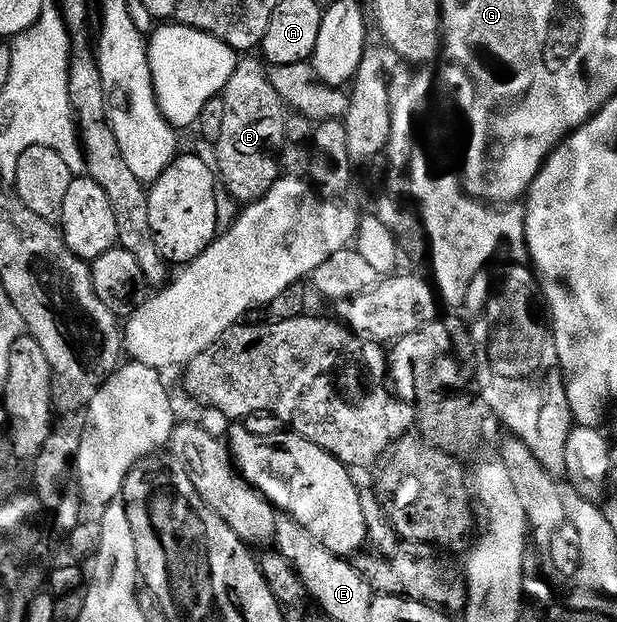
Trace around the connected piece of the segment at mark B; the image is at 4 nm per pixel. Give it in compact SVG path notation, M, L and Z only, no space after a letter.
M254 57L239 58L236 69L221 94L225 110L224 125L220 125L216 140L216 171L220 176L221 186L231 198L242 205L254 203L262 195L266 195L268 189L279 179L280 152L286 142L288 122L287 108L270 84L267 64L261 58L250 58Z

